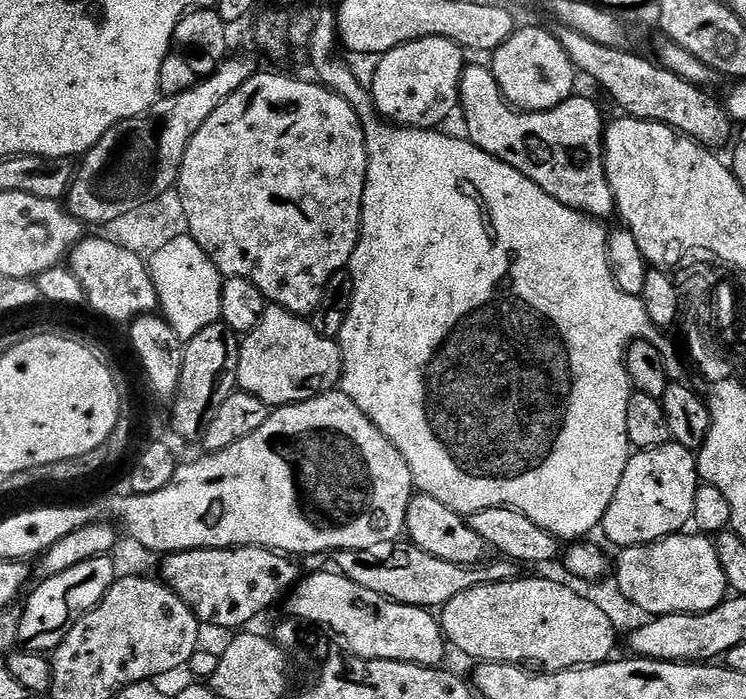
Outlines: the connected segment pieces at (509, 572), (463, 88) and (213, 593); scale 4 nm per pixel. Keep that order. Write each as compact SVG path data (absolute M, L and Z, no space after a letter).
M411 542L383 544L370 550L337 552L334 560L335 567L358 582L358 586L366 586L366 590L374 590L374 594L399 604L429 610L443 609L450 598L458 598L458 594L476 588L479 584L497 584L517 579L518 576L517 565L507 558L500 558L497 564L490 565L488 569L484 569L484 566L463 568L442 562L442 558L434 558L434 554L426 554L426 550L418 550Z
M480 64L465 67L464 77L460 80L460 103L459 107L464 108L464 124L468 127L466 132L467 139L476 144L482 150L486 150L486 154L490 154L494 158L498 158L502 162L506 162L510 166L514 166L514 170L518 170L522 174L526 174L526 178L530 178L530 182L534 182L538 186L542 186L542 190L546 190L546 194L550 194L550 198L554 198L558 202L562 202L562 206L570 206L576 212L583 212L585 216L593 218L605 218L604 216L613 215L616 212L616 199L612 193L612 187L608 181L607 174L604 173L604 130L606 127L606 119L600 113L600 108L588 96L580 96L581 94L573 94L568 100L564 100L556 108L551 108L545 112L522 112L514 110L512 105L508 103L508 99L502 94L502 90L498 86L498 82L494 78L491 67Z
M192 548L188 552L173 552L163 557L164 565L161 566L158 572L159 579L167 584L170 590L174 590L174 594L178 594L178 598L182 598L182 602L186 602L186 606L190 606L190 610L200 620L201 625L212 628L236 628L232 630L244 630L249 627L251 620L256 620L263 614L267 608L272 608L276 603L283 601L295 589L298 581L301 579L302 572L299 572L293 561L287 555L279 552L274 552L270 548Z

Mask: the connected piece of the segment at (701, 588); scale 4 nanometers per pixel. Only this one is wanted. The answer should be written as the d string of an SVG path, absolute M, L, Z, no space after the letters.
M677 534L668 536L664 540L656 540L652 544L635 544L632 548L625 548L614 560L614 576L620 592L636 608L649 612L649 617L657 616L697 616L700 612L709 612L729 599L730 589L726 570L722 568L716 553L716 545L707 535Z

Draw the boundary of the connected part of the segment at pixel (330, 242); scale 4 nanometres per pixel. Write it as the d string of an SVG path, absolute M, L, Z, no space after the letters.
M257 71L256 75L251 76L238 91L230 94L230 98L226 98L226 102L222 102L222 106L218 106L218 110L214 110L210 118L206 118L198 134L194 134L182 158L178 181L182 205L189 222L188 235L194 238L194 242L198 242L198 246L202 246L202 250L206 250L206 254L212 259L220 275L225 278L249 280L254 286L258 286L258 290L264 295L269 305L284 308L288 312L294 312L303 317L319 309L324 302L324 293L339 277L336 275L343 268L345 271L352 263L356 243L360 240L362 194L368 173L364 125L361 124L358 114L354 114L350 102L343 100L337 92L325 88L319 82L309 80L295 80L292 76L279 76L276 72Z

